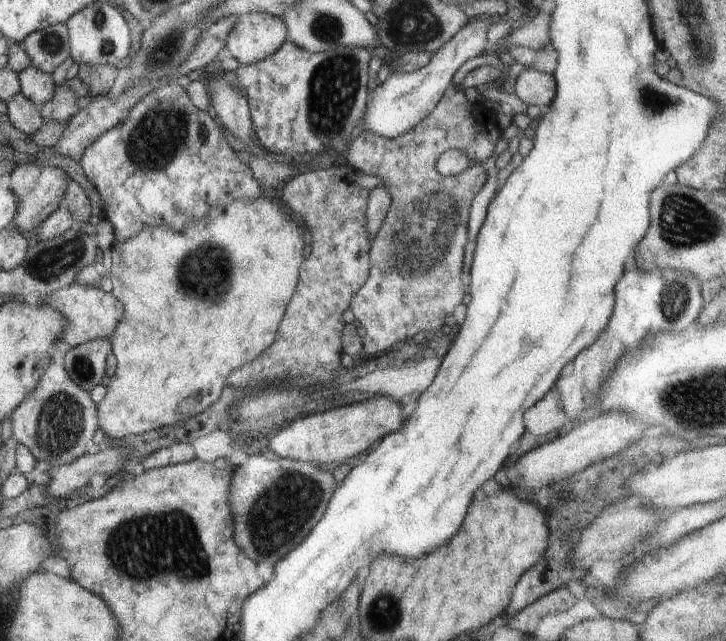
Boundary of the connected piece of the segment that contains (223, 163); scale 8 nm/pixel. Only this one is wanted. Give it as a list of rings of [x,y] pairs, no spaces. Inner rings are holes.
[[[175,82],[149,91],[128,115],[112,130],[100,134],[79,160],[84,174],[94,185],[103,202],[102,217],[113,227],[116,243],[122,244],[137,236],[146,226],[168,224],[180,232],[188,222],[202,220],[210,208],[230,204],[238,198],[258,200],[263,189],[253,176],[248,164],[244,164],[225,138],[225,129],[211,112],[194,106],[187,90]]]

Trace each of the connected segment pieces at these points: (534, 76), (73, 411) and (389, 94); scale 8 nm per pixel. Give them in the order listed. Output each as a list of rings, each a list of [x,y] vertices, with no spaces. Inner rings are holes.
[[[520,68],[514,93],[527,107],[534,105],[544,111],[556,96],[556,82],[550,74]]]
[[[52,362],[51,367],[45,372],[39,387],[16,408],[15,413],[11,416],[11,422],[11,438],[17,445],[24,444],[36,462],[46,460],[52,465],[59,466],[71,464],[78,458],[85,456],[87,444],[90,443],[90,438],[94,436],[94,432],[99,427],[97,424],[97,404],[91,400],[88,392],[73,383],[66,373],[65,367],[56,362]]]
[[[484,15],[474,17],[420,70],[396,72],[396,74],[390,71],[388,78],[373,90],[372,98],[370,97],[366,104],[366,114],[364,120],[360,122],[360,127],[362,126],[370,134],[385,138],[397,138],[408,133],[436,108],[438,100],[453,82],[454,74],[458,72],[460,66],[485,53],[488,47],[487,30],[490,25],[490,20]]]

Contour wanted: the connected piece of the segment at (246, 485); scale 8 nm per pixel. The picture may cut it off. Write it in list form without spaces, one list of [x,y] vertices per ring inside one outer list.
[[[248,454],[242,464],[236,465],[228,492],[236,546],[256,565],[275,567],[308,537],[338,486],[331,472],[314,463]]]

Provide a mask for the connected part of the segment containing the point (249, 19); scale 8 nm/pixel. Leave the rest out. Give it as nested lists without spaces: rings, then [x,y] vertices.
[[[249,13],[237,16],[237,24],[227,39],[225,53],[239,65],[268,59],[288,38],[284,21],[274,14]]]

